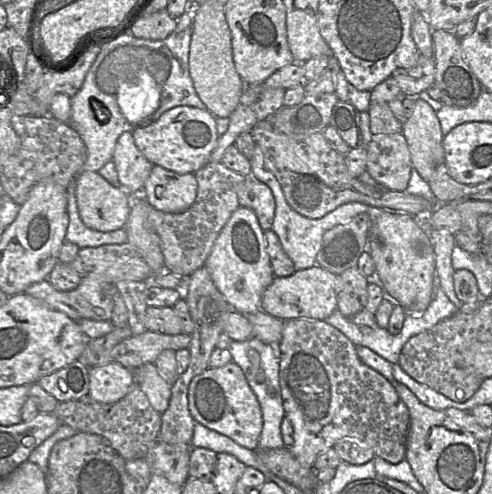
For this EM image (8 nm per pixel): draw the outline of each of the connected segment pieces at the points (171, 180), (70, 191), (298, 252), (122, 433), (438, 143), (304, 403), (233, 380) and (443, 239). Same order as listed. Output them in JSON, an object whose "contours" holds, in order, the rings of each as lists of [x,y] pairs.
{"contours":[[[[153,165],[141,196],[159,211],[179,213],[194,203],[196,195],[197,180],[194,173],[178,174]]],[[[71,181],[66,188],[69,223],[65,234],[65,241],[77,245],[80,249],[126,243],[127,233],[124,228],[112,232],[100,232],[92,230],[84,225],[79,216],[74,190],[75,184],[74,181]]],[[[256,143],[252,157],[249,161],[252,176],[260,182],[266,184],[272,191],[275,200],[275,215],[271,230],[273,230],[279,238],[283,250],[293,261],[296,271],[317,265],[316,256],[321,247],[322,238],[326,231],[337,225],[349,222],[352,218],[361,213],[368,213],[372,223],[375,221],[381,211],[384,210],[360,202],[349,202],[338,206],[336,209],[327,213],[321,218],[311,219],[304,217],[296,212],[286,201],[279,182],[274,174],[267,168],[263,152],[260,146]]],[[[135,381],[128,394],[121,400],[107,404],[95,401],[88,395],[77,401],[75,413],[71,417],[61,420],[78,432],[97,434],[106,438],[126,461],[145,458],[157,442],[161,427],[161,414],[151,406],[146,394]]],[[[415,98],[414,111],[402,125],[413,167],[428,182],[436,167],[445,162],[443,135],[437,112],[424,100]]],[[[296,318],[283,321],[279,382],[285,418],[291,422],[294,431],[294,443],[287,448],[298,462],[306,468],[313,468],[321,453],[345,438],[361,442],[371,448],[375,456],[391,464],[405,459],[410,414],[393,383],[365,365],[357,355],[356,346],[341,331],[324,320]]],[[[235,362],[207,368],[195,376],[188,388],[189,411],[203,426],[225,435],[249,450],[259,447],[263,416],[259,401],[249,386],[242,369]]],[[[431,229],[430,242],[435,253],[436,271],[440,278],[440,284],[450,301],[460,308],[462,303],[454,289],[454,268],[452,266],[452,251],[456,246],[455,234],[446,229]]]]}

